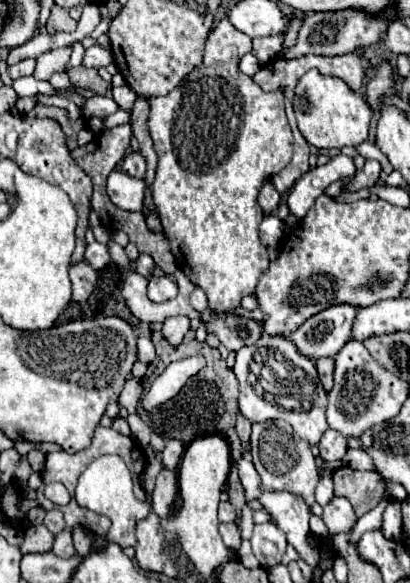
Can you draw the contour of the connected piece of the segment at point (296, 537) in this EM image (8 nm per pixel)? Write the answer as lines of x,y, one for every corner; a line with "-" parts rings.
288,491
262,493
258,501
268,509
276,525
286,533
288,545
298,551
300,559
304,559
310,567
316,567
320,561
320,551
308,541
308,519
312,513
306,501

